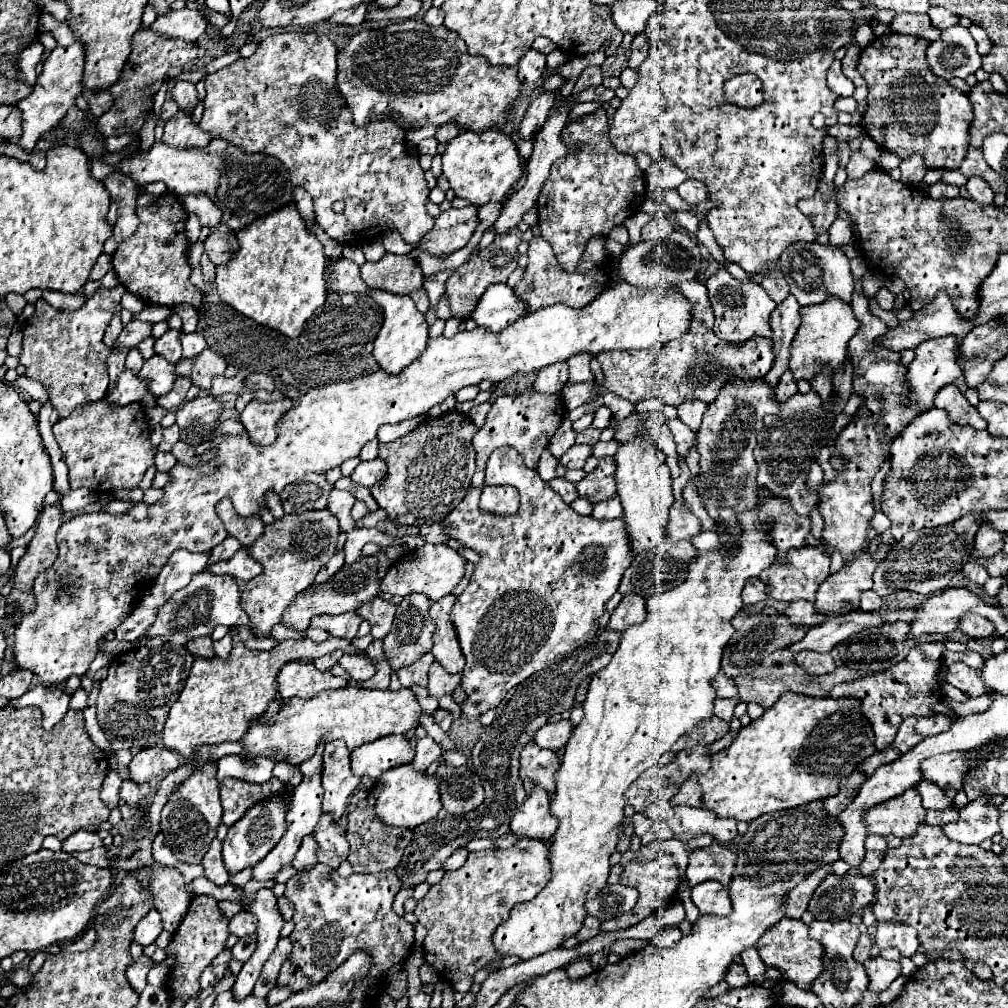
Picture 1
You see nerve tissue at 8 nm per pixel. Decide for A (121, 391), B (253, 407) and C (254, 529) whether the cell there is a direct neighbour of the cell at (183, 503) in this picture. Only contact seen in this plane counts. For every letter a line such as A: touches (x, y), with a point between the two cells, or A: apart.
A: apart
B: touches (275, 437)
C: touches (235, 510)

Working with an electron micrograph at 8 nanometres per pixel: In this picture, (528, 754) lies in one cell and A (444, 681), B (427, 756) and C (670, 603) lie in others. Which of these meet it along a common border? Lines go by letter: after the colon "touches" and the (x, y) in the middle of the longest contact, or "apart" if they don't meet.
A: apart
B: apart
C: touches (554, 778)

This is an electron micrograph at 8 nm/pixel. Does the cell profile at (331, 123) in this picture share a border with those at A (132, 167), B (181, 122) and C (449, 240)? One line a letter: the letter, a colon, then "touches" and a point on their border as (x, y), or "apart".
A: touches (258, 153)
B: touches (205, 130)
C: touches (428, 232)

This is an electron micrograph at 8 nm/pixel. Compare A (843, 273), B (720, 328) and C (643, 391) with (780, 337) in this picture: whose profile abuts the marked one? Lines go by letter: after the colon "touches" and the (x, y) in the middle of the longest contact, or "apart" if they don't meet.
A: touches (795, 300)
B: touches (770, 321)
C: touches (773, 359)

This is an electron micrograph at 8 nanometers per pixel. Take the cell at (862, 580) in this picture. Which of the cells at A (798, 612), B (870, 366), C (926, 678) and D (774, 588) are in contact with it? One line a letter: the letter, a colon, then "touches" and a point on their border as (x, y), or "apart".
A: touches (818, 613)
B: touches (856, 557)
C: apart
D: touches (818, 588)

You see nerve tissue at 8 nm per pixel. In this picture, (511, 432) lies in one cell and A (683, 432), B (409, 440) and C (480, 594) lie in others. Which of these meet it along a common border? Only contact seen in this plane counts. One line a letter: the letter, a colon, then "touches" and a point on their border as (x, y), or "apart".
A: apart
B: touches (476, 457)
C: touches (491, 455)

